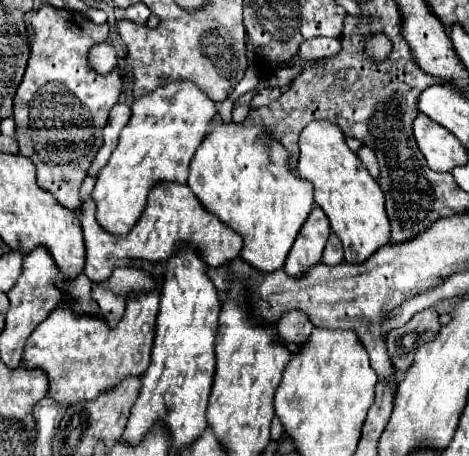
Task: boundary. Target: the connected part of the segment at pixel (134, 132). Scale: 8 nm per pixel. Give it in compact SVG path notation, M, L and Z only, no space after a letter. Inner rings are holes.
M181 80L181 82L169 82L161 88L157 88L151 94L145 94L141 98L137 98L131 106L131 120L129 124L123 128L121 136L119 136L119 144L111 154L109 164L101 170L101 174L97 176L97 184L93 190L93 202L97 206L97 222L103 230L107 230L109 234L121 236L127 234L139 220L141 212L147 206L147 194L153 186L161 184L161 182L179 182L185 184L187 182L187 174L189 174L189 162L195 154L195 150L201 146L203 138L207 136L207 126L213 120L213 116L217 114L215 110L215 102L209 100L193 82L189 80Z

